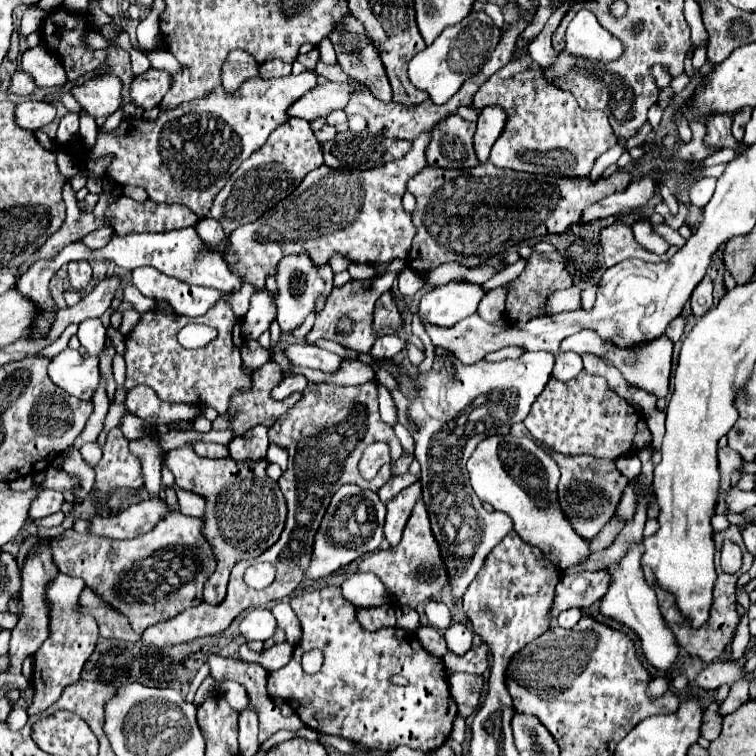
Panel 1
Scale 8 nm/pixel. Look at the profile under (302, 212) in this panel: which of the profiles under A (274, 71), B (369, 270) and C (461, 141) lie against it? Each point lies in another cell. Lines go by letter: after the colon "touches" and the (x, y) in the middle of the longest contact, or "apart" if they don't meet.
A: apart
B: touches (363, 262)
C: touches (425, 148)

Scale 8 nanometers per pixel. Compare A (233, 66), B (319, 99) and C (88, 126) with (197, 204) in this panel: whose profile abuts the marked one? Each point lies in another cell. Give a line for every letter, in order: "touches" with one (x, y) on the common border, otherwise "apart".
A: touches (239, 85)
B: touches (298, 99)
C: touches (94, 142)

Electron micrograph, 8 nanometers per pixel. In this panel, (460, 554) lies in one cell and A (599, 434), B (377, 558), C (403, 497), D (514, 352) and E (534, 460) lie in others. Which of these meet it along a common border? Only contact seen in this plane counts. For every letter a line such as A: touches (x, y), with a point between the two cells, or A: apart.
A: touches (536, 398)
B: touches (437, 541)
C: touches (421, 488)
D: touches (504, 359)
E: touches (483, 439)

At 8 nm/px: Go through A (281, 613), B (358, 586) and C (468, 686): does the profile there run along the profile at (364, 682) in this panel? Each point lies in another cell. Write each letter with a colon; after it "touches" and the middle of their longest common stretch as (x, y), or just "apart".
A: touches (298, 621)
B: touches (345, 597)
C: touches (452, 694)

